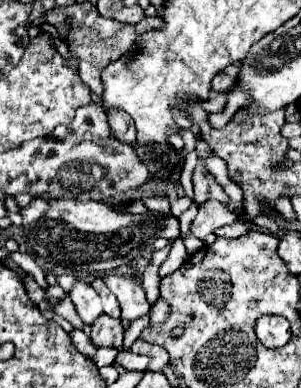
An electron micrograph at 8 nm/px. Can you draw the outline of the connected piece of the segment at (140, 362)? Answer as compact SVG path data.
M120 352L115 363L119 363L127 371L145 371L150 362L150 358L139 354L129 352Z

